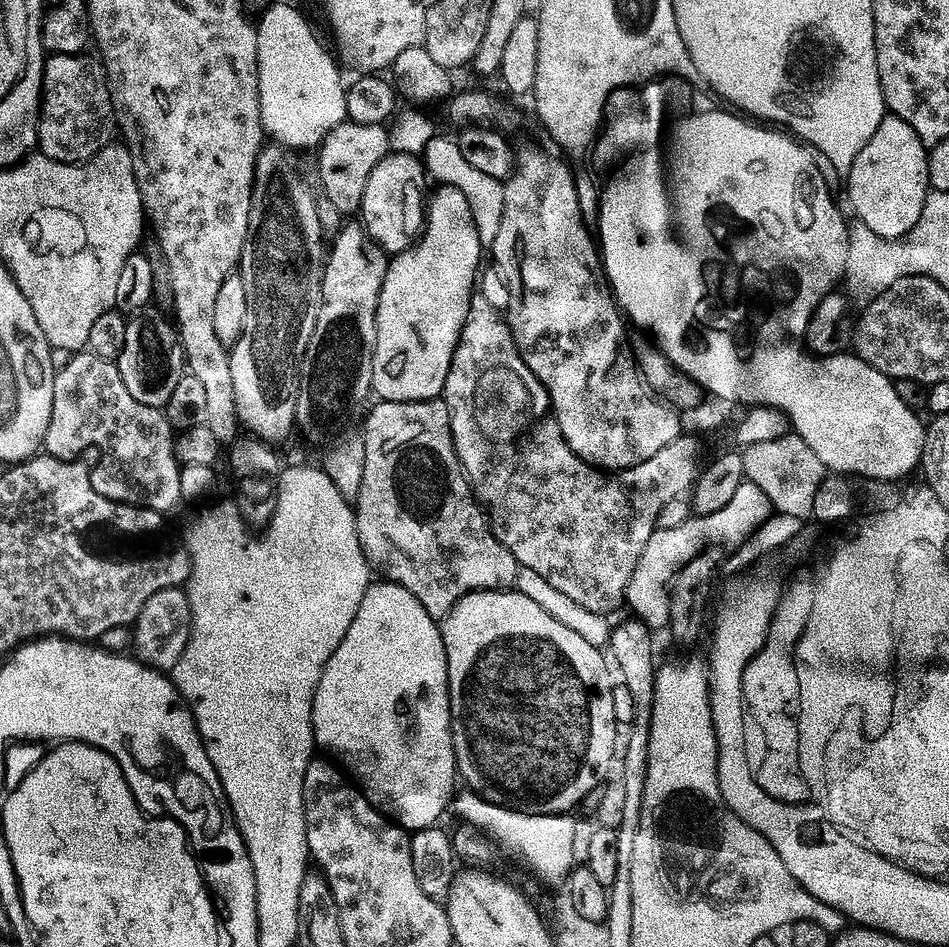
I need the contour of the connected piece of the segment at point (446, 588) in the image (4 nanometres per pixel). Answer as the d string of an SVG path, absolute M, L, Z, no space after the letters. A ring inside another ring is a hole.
M424 400L420 404L389 404L377 403L377 408L368 416L364 424L362 435L366 446L366 475L362 481L362 494L354 511L357 518L358 532L361 538L361 546L364 548L365 558L371 565L371 571L379 574L385 581L405 587L412 594L420 597L422 606L425 607L430 618L437 622L443 622L450 614L450 610L463 596L472 592L502 592L509 586L515 585L520 573L520 563L498 542L498 538L492 532L492 521L488 519L488 513L477 493L472 487L472 481L464 472L460 459L454 446L452 427L450 426L450 414L448 408L440 400Z

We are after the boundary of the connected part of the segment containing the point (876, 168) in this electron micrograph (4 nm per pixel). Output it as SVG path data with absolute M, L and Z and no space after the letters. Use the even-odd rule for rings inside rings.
M915 138L908 140L871 140L858 154L854 166L846 174L848 200L856 211L855 219L865 224L882 240L902 240L918 226L922 206L930 191L929 149Z

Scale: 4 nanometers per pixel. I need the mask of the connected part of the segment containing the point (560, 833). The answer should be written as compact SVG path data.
M461 789L454 797L450 806L451 811L466 823L469 827L479 829L485 835L497 842L508 852L519 858L534 870L545 885L560 886L565 883L563 878L558 878L558 872L562 872L562 858L568 858L569 868L574 869L578 858L576 851L576 834L578 828L575 822L566 814L538 815L526 810L513 808L507 805L490 801L470 789Z

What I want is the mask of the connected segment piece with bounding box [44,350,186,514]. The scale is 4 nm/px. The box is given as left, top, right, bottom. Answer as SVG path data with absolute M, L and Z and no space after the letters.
M87 350L75 353L69 360L72 361L56 373L54 414L50 418L48 434L44 439L47 455L53 456L55 460L76 462L83 457L80 456L83 452L97 448L100 451L100 461L91 469L91 478L98 494L120 504L172 514L180 503L185 503L186 497L180 477L182 465L176 459L177 437L167 415L159 408L142 406L142 402L137 402L131 396L130 390L126 390L126 382L122 382L119 363L98 358Z

